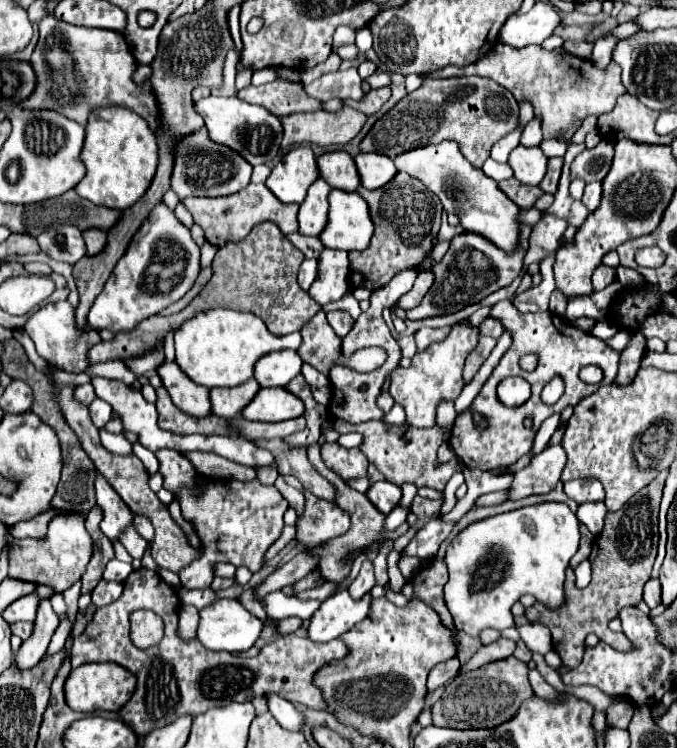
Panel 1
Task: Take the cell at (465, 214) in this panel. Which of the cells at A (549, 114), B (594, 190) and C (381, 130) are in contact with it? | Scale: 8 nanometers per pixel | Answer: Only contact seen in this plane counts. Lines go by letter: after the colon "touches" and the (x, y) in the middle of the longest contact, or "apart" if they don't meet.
A: apart
B: apart
C: touches (440, 141)

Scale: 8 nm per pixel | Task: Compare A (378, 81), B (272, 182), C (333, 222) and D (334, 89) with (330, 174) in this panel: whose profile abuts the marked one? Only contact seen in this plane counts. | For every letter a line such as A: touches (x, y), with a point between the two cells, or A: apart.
A: apart
B: touches (316, 166)
C: touches (343, 190)
D: apart

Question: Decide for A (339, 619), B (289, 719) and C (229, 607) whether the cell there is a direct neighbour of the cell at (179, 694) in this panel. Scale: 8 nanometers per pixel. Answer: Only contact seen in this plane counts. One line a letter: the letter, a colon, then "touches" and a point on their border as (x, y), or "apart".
A: touches (321, 643)
B: touches (281, 696)
C: touches (213, 650)

